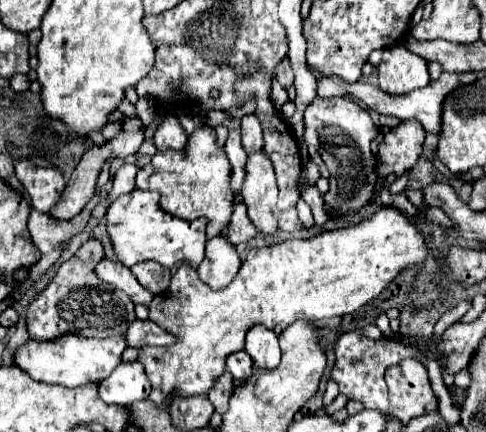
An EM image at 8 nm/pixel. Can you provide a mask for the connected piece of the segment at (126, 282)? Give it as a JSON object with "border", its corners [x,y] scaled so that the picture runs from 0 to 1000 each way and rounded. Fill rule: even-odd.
{"border":[[[222,595],[206,600],[202,613],[198,613],[198,623],[193,623],[193,632],[198,632],[202,646],[210,646],[214,655],[222,655],[222,660],[230,660],[230,664],[255,674],[276,701],[305,706],[309,692],[313,692],[309,674],[300,674],[300,669],[276,646],[272,627],[267,627],[259,613],[243,609],[243,604],[230,604],[230,600],[222,600]]]}

